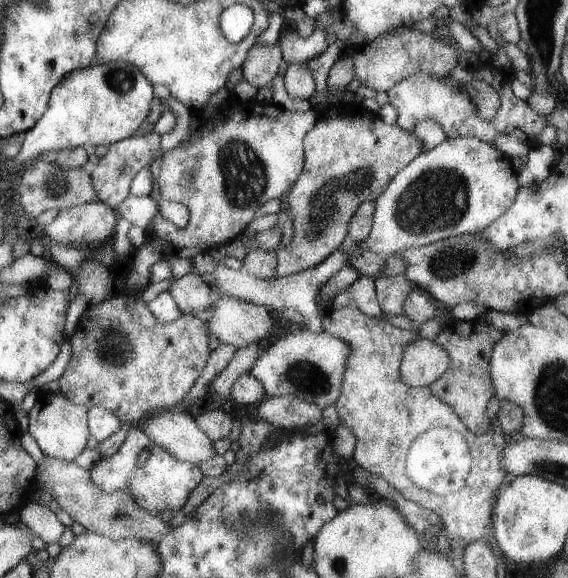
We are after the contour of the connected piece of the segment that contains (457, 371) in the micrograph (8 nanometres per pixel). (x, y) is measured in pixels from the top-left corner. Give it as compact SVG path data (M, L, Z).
M478 318L464 324L448 322L434 340L448 351L451 363L448 370L429 386L430 390L452 408L470 432L477 435L484 434L490 426L487 406L493 397L493 384L489 375L489 358L502 335L504 333Z

